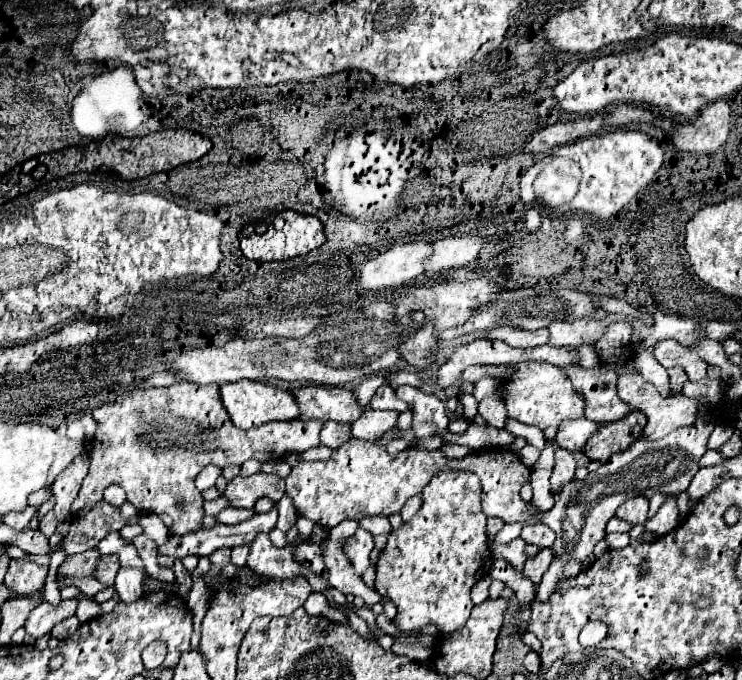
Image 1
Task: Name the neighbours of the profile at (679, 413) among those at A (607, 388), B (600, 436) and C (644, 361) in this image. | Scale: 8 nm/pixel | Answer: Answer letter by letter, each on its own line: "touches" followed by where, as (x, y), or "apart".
A: touches (620, 397)
B: touches (643, 416)
C: touches (653, 385)

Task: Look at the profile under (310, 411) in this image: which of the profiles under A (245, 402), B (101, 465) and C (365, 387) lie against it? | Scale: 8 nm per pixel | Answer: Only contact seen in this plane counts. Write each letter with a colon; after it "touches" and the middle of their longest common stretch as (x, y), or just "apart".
A: touches (294, 401)
B: touches (309, 419)
C: touches (356, 398)

